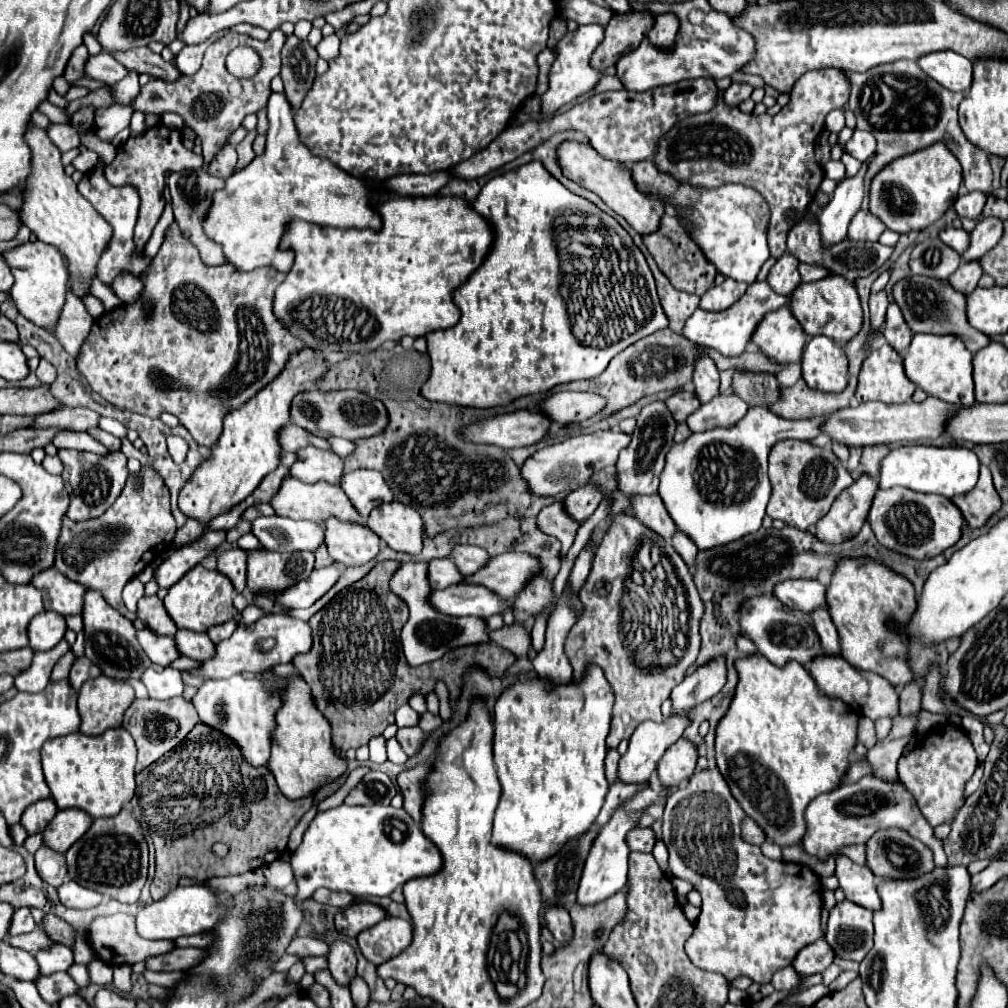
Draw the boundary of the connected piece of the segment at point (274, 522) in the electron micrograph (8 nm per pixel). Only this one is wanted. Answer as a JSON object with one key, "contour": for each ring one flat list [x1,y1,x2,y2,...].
{"contour":[[259,516,253,520,251,532,267,550,275,552,315,552,323,544,323,528,315,522,293,520,287,516]]}

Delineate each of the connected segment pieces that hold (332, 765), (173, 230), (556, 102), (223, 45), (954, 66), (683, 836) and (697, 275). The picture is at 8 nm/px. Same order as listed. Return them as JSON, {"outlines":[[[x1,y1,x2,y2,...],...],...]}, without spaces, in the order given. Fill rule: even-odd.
{"outlines":[[[265,670,261,672,261,682,267,690,279,690,283,698,283,706,279,706,279,710,275,712,277,726,275,734,271,736,271,758,267,764,277,780,279,790,287,798,295,800,341,776,347,764,331,748,331,726,327,718,317,710,311,688,303,682,303,676,299,672,295,676,277,676,273,670]],[[173,222,165,232,165,240,163,240,157,256,149,262,149,268,141,276,141,282,143,282,141,298,135,300,133,304,121,304,115,310,105,312,103,316,99,316,95,320,89,336,85,338,85,342,81,346,81,352,77,356,77,368,89,380,91,388,99,396,103,396,107,402,111,402,113,406,119,406,121,410,131,410,135,414,143,414,149,418,159,418,163,412,171,412,191,432,193,440,199,446,213,446,219,440,219,434,223,432,225,414,243,406,243,402,249,402,249,398,253,398,259,390,263,390,263,386,267,386,267,382,271,382,271,378,275,378,275,374,279,374,279,370,283,370,283,366,287,364,287,358,295,350,303,350,303,342,299,342,299,338,291,336,291,332,283,326,283,322,279,322,271,312,273,292,283,280,285,280,285,274,281,274,279,270,275,270,271,266,263,266,263,268,251,270,251,272,237,272,229,264,205,266,199,258,199,252,195,250,195,246,191,246,191,242,187,242,179,234,179,226,175,226,175,222]],[[585,24,577,28,573,38,571,34,567,34,557,44,557,60,553,62,549,72,549,90,541,96,541,114,555,114,561,106,571,104,579,96,595,90,601,80,601,70,595,70,591,66,591,54,603,42,603,32,605,28,601,24]],[[281,28,273,30,269,40,259,42,253,40,251,36,229,32,217,42,213,42,203,58,203,66,199,68,197,74,191,76,179,76,175,82,159,82,159,80,149,80,145,86,141,86,141,92,135,96,135,102,129,106,133,110,141,110,145,114,165,114,165,112,175,112,179,114,189,128,197,132,197,136,203,142,203,158,205,166,213,158,213,154,227,142,227,136,237,130,243,122,243,118,251,112,257,112,267,106,267,100,271,96,271,80,279,74,281,70,281,48,285,44,285,34],[237,46,251,46,261,54,261,70,247,80,239,80,231,76,225,68,225,58,227,54,237,48]],[[941,50,935,54,925,54,917,60,917,64,927,76,937,80,947,90,965,92,971,86,971,62,967,62,961,54]],[[697,768,693,772,693,776,689,778,689,784,683,788,683,790,675,790,669,798,667,798,667,804,665,804,665,814,663,814,663,842,669,850,669,868,673,872,675,878,681,878,681,880,687,880,693,884,693,888,701,894,703,898,703,906,701,906,701,914,695,922,695,932,691,934,691,938,687,940,685,944,685,952,689,956,689,960,701,968,701,970,709,970,709,972,719,972,723,974,729,982,733,982,735,978,741,978,741,976,747,976,751,978,753,982,757,984,769,984,771,982,771,976,775,974,775,970,781,970,783,966,789,966,793,964,795,956,799,954,801,948,809,946,811,942,815,942,817,938,823,936,821,932,821,926,819,926,819,916,821,916,821,908,823,908,823,898,821,898,821,892,823,892,823,886,821,886,821,878,813,872,811,866,807,864,795,864,795,862,783,862,783,860,771,860,767,856,761,854,759,846,753,846,753,844,747,844,743,838,741,838,741,822,743,822,745,814,743,814,743,808,735,802,725,778,719,774,717,768,707,768,707,770,701,770]],[[671,208,665,210,659,230,649,236,643,236,643,242,645,242,647,250,651,252,651,256,655,258,659,270,673,282,673,286,677,290,701,296,713,286,713,280,717,274,715,266,711,266,711,262,707,262,705,254,699,250,699,246,695,246,693,238,687,234,687,228,681,224,681,220,675,216,675,212]]]}

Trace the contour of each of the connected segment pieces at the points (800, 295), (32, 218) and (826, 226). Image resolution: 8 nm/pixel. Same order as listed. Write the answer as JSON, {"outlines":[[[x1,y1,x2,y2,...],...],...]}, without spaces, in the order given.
{"outlines":[[[829,274,817,282,801,284,791,294,789,308,809,336,821,334,839,344,847,344,849,340,853,340,863,326,863,310,861,310,861,302,859,302,855,284,847,282,843,276,835,276,835,274]],[[29,124,25,142,31,148,31,174,23,184,23,204,17,210,19,218,41,242,53,244,69,258,73,292,81,298,85,292,89,292,89,278,95,274,97,260,111,238,111,226,99,216,99,212,93,210,91,202,77,192,77,184,63,170,59,148,49,140,43,128]],[[869,160,861,164,859,172,853,178,847,178,841,184,837,184,831,202,821,210,819,224,821,224,821,238,825,246,841,242,847,236,849,220,861,208,861,202,865,196,863,170,867,170,867,162]]]}

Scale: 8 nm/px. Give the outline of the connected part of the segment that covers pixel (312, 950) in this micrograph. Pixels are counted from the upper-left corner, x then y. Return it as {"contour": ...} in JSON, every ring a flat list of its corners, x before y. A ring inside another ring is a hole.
{"contour":[[295,938,291,942,291,946,287,948,289,954,297,954,301,958,305,956,327,956,329,946,323,940,315,940,315,938]]}

